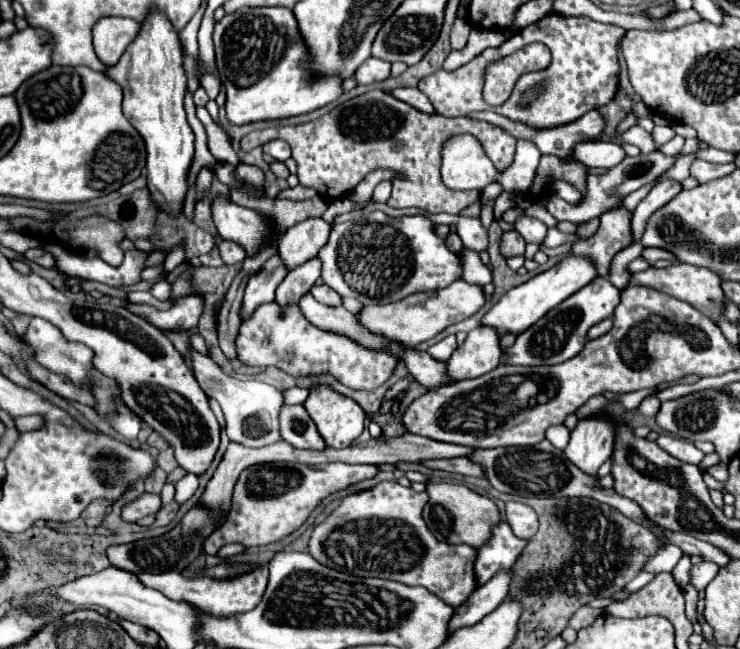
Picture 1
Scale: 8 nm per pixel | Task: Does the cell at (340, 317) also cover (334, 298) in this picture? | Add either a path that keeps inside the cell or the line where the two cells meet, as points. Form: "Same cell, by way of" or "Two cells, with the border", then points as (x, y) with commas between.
Two cells, with the border (310, 292), (311, 295), (313, 295), (313, 297), (317, 301), (320, 301), (323, 305), (337, 307), (343, 306)

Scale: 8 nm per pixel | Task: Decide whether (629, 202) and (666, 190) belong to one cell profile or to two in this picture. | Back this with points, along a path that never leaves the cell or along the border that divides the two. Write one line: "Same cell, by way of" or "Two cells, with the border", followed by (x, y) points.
Two cells, with the border (633, 213), (635, 212), (637, 205), (647, 196), (647, 193), (649, 193), (649, 191), (654, 187), (655, 183)

